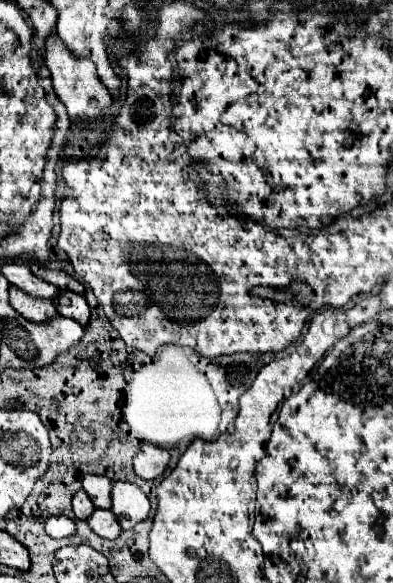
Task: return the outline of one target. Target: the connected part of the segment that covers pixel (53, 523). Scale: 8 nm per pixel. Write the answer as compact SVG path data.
M51 516L45 524L45 532L51 538L67 538L67 536L73 536L75 530L77 530L75 522L67 516Z

